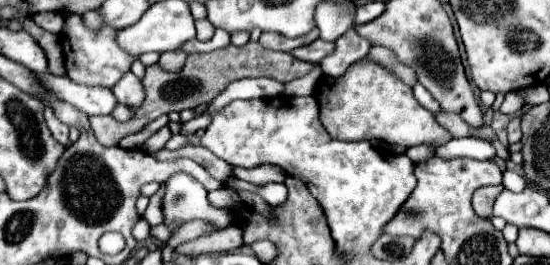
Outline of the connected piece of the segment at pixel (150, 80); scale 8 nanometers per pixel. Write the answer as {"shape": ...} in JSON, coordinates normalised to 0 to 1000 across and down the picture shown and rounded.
{"shape":[[[451,155],[440,177],[429,170],[411,170],[396,192],[385,200],[353,200],[342,208],[335,260],[324,275],[302,275],[295,268],[287,245],[265,253],[265,283],[258,298],[262,336],[265,336],[265,374],[262,389],[244,411],[244,442],[236,457],[211,457],[204,434],[193,442],[164,442],[164,479],[167,494],[175,494],[175,525],[193,547],[193,555],[207,555],[215,547],[215,532],[229,509],[251,502],[262,472],[269,472],[273,457],[280,457],[284,442],[309,426],[309,419],[335,419],[335,411],[353,411],[360,396],[378,396],[393,358],[400,358],[415,313],[429,306],[429,298],[444,298],[444,291],[495,291],[505,298],[513,313],[524,313],[538,291],[556,283],[567,260],[564,238],[542,230],[535,215],[524,215],[524,200],[509,200],[509,192],[491,192],[491,185],[476,185],[476,170],[469,170],[465,155]]]}

